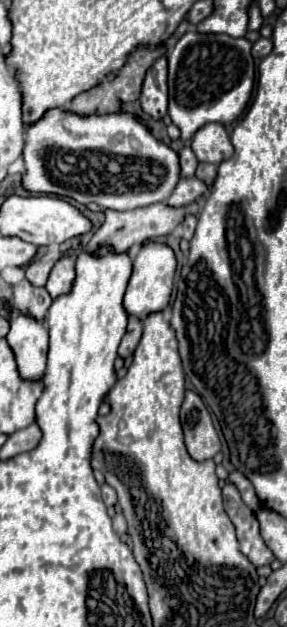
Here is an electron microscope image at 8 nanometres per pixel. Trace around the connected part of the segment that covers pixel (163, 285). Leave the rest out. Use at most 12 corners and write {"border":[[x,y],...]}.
{"border":[[145,242],[123,300],[143,320],[169,304],[177,258]]}

